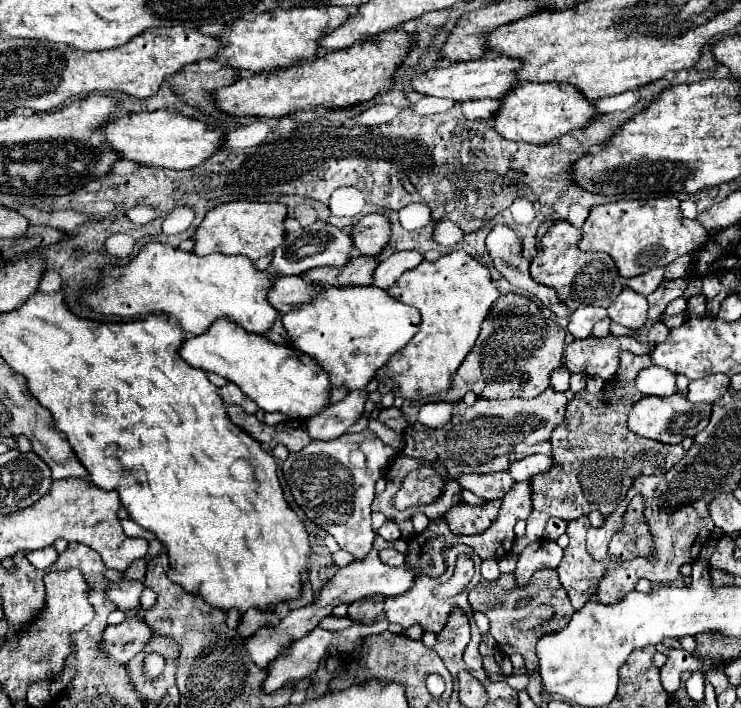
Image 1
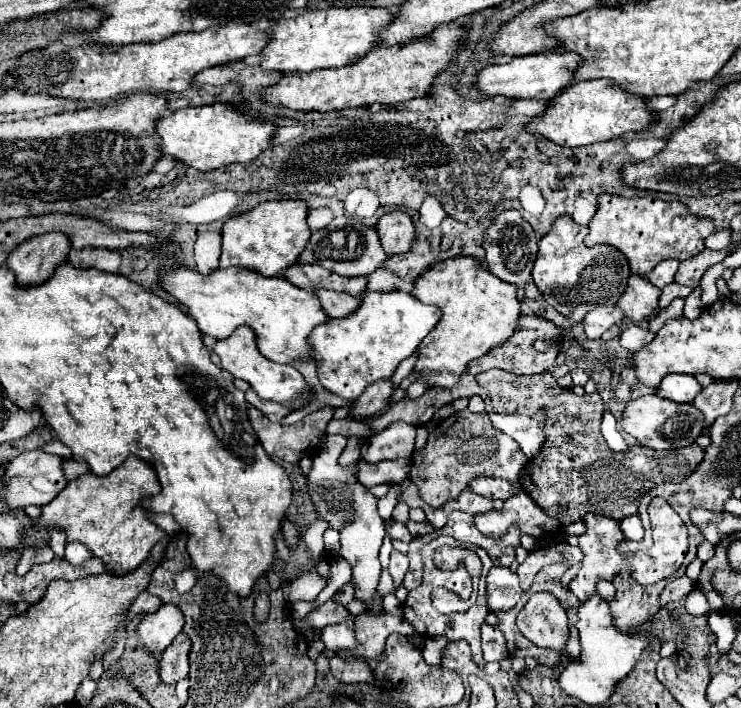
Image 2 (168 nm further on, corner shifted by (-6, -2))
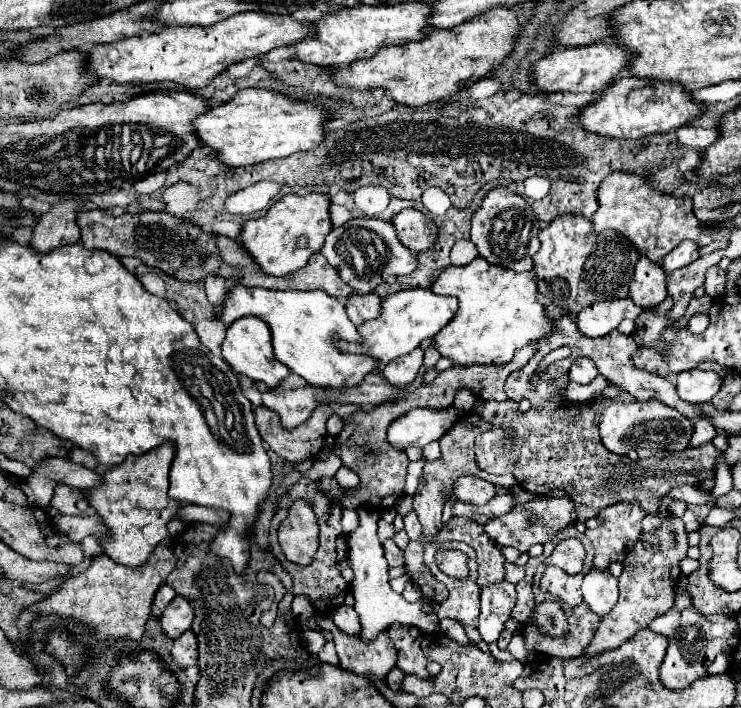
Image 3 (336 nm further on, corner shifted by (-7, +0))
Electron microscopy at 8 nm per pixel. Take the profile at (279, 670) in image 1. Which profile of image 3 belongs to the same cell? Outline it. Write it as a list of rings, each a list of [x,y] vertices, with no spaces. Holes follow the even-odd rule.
[[[339,605],[333,613],[333,623],[347,635],[357,635],[361,631],[361,623],[359,623],[359,615],[353,607],[347,605]]]

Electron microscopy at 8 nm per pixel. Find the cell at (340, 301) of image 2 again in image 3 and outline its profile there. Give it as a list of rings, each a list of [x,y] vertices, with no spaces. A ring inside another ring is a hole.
[[[353,293],[353,295],[347,299],[345,311],[347,311],[347,317],[349,317],[355,325],[361,325],[361,323],[365,323],[365,321],[371,321],[371,319],[379,317],[381,297],[379,297],[377,293],[365,293],[365,295]]]

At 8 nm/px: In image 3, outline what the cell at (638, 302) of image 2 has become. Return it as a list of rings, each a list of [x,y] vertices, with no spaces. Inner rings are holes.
[[[641,257],[635,265],[635,275],[629,285],[629,299],[641,309],[655,307],[667,297],[667,277],[659,267],[659,263],[649,261],[647,257]]]

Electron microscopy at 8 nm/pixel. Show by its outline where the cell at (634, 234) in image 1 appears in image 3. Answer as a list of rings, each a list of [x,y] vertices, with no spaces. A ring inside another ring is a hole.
[[[611,173],[605,177],[597,189],[597,203],[599,209],[595,211],[591,223],[595,233],[605,229],[613,229],[627,237],[641,255],[659,263],[675,245],[681,241],[695,241],[699,243],[701,235],[713,235],[719,229],[725,229],[723,223],[719,225],[705,225],[693,215],[693,203],[689,197],[673,197],[659,191],[653,191],[649,183],[633,173]]]

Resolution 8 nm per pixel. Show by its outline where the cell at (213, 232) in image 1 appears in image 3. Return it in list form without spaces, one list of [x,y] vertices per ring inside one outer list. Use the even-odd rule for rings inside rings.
[[[309,193],[309,195],[285,195],[269,211],[259,219],[249,219],[239,235],[241,247],[251,255],[251,259],[261,267],[263,273],[285,277],[307,265],[309,257],[317,253],[327,233],[331,231],[329,223],[329,197],[325,193]],[[299,235],[309,237],[307,249],[297,249],[295,241]]]

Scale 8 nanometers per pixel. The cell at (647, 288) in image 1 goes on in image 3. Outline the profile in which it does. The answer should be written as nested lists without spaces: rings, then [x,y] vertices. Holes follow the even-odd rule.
[[[683,241],[679,243],[671,253],[667,253],[661,261],[661,267],[665,273],[671,273],[675,269],[681,269],[685,265],[689,265],[693,261],[693,251],[697,249],[697,245],[693,241]]]

